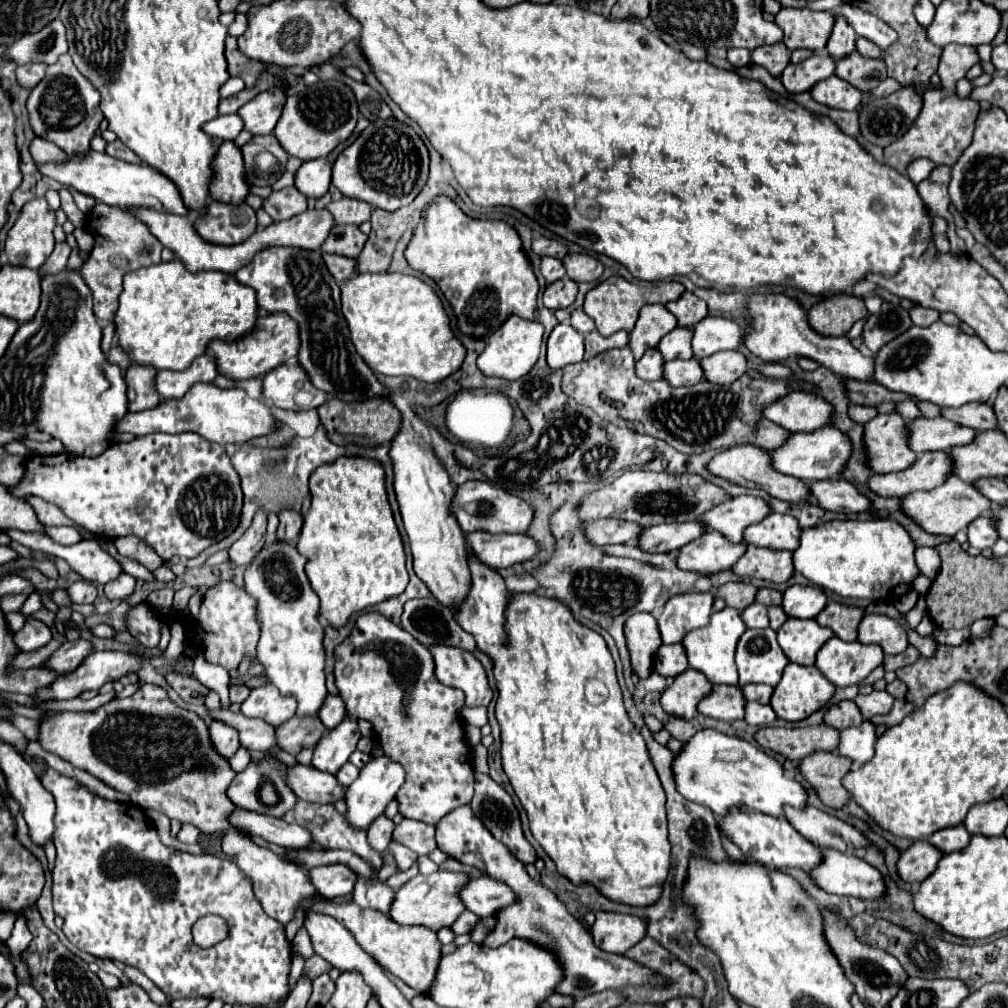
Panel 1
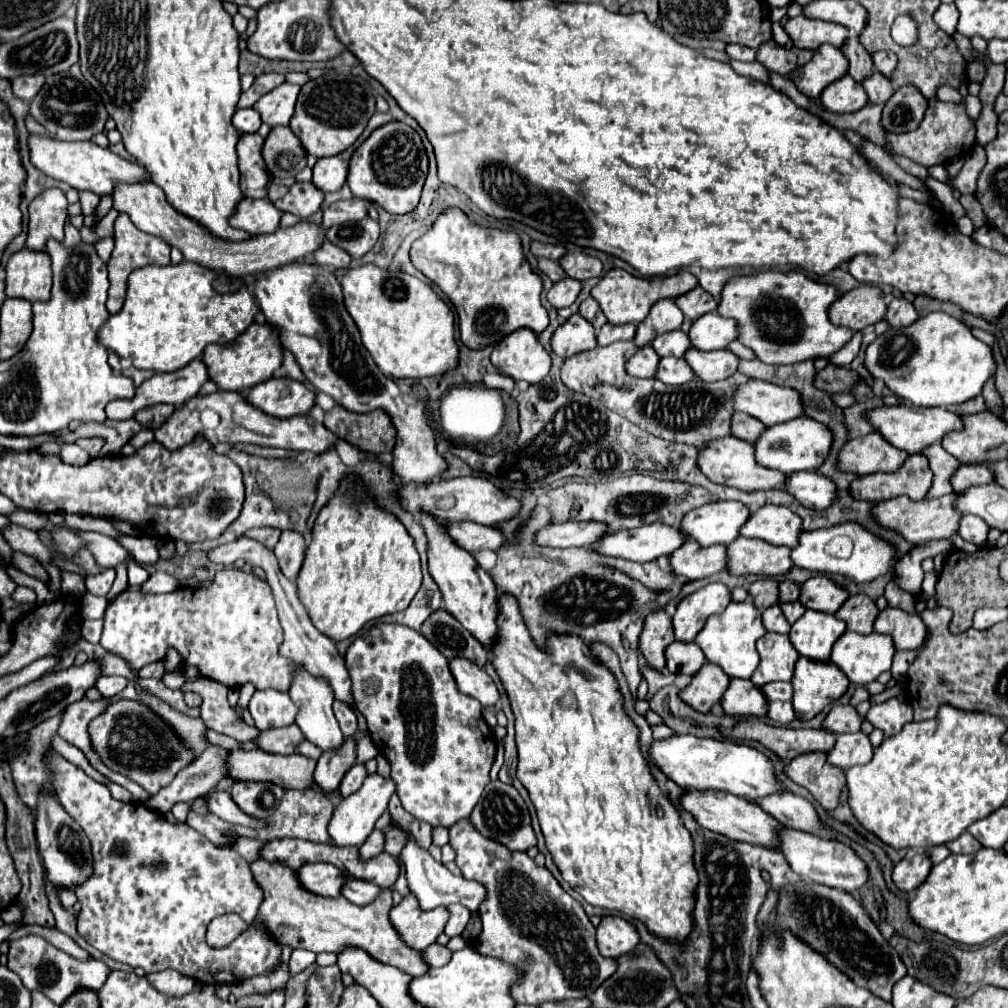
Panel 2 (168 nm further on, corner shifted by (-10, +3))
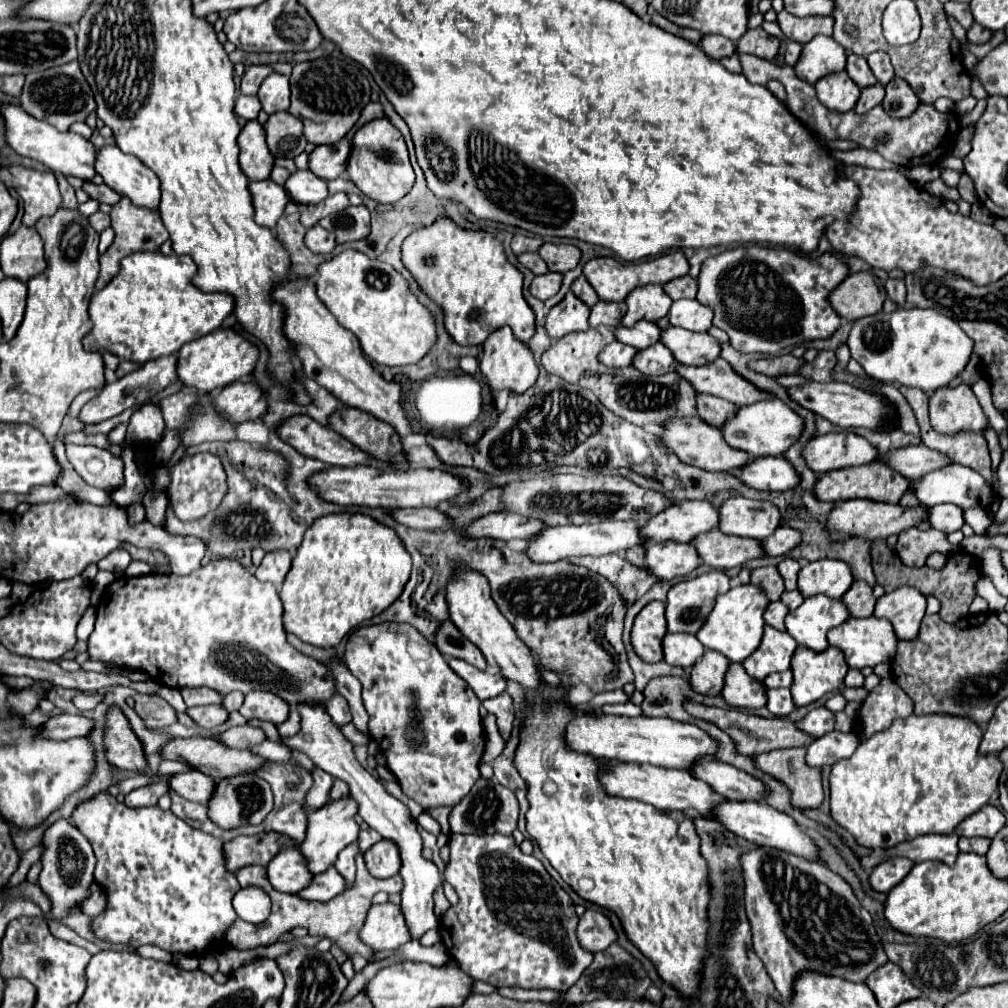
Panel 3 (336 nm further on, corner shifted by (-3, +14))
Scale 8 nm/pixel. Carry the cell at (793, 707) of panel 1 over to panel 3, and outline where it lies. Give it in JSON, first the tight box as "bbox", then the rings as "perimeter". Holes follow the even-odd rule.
{"bbox":[791,647,849,705],"perimeter":[[[797,647],[791,659],[791,695],[795,705],[809,705],[823,695],[837,691],[843,685],[847,669],[849,667],[843,653],[835,647],[827,647],[821,653],[807,647]]]}

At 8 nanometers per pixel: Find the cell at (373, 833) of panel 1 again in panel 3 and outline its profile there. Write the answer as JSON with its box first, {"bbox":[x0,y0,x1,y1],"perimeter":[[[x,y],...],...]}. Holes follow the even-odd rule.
{"bbox":[335,841,359,887],"perimeter":[[[353,841],[351,845],[347,845],[347,849],[343,849],[343,853],[339,853],[335,861],[335,869],[343,873],[343,877],[347,877],[347,887],[351,887],[355,879],[355,857],[357,855],[359,855],[359,843]]]}

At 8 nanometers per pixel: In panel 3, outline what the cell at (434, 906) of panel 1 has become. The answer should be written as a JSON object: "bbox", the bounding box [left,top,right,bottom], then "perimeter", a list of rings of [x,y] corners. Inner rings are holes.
{"bbox":[361,903,411,951],"perimeter":[[[381,903],[369,909],[367,921],[361,929],[361,939],[379,949],[379,951],[395,951],[399,945],[411,941],[411,933],[407,929],[401,905]]]}

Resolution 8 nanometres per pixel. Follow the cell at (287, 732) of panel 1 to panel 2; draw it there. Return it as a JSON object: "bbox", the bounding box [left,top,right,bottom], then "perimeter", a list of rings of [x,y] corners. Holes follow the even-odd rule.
{"bbox":[256,724,304,754],"perimeter":[[[296,724],[292,726],[284,726],[284,728],[270,728],[260,732],[256,746],[258,750],[266,750],[266,752],[274,752],[274,754],[294,754],[296,746],[304,740],[300,728]]]}

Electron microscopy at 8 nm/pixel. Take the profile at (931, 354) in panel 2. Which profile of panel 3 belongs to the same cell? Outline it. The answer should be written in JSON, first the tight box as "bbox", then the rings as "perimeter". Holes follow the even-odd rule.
{"bbox":[847,307,973,393],"perimeter":[[[905,307],[893,313],[879,311],[875,315],[855,321],[849,333],[847,345],[851,349],[851,357],[867,371],[869,377],[877,381],[889,381],[889,383],[897,383],[905,387],[915,387],[915,389],[921,389],[923,393],[931,393],[949,385],[967,367],[973,355],[973,339],[955,321],[951,321],[951,317],[935,309],[919,309],[919,307]]]}

